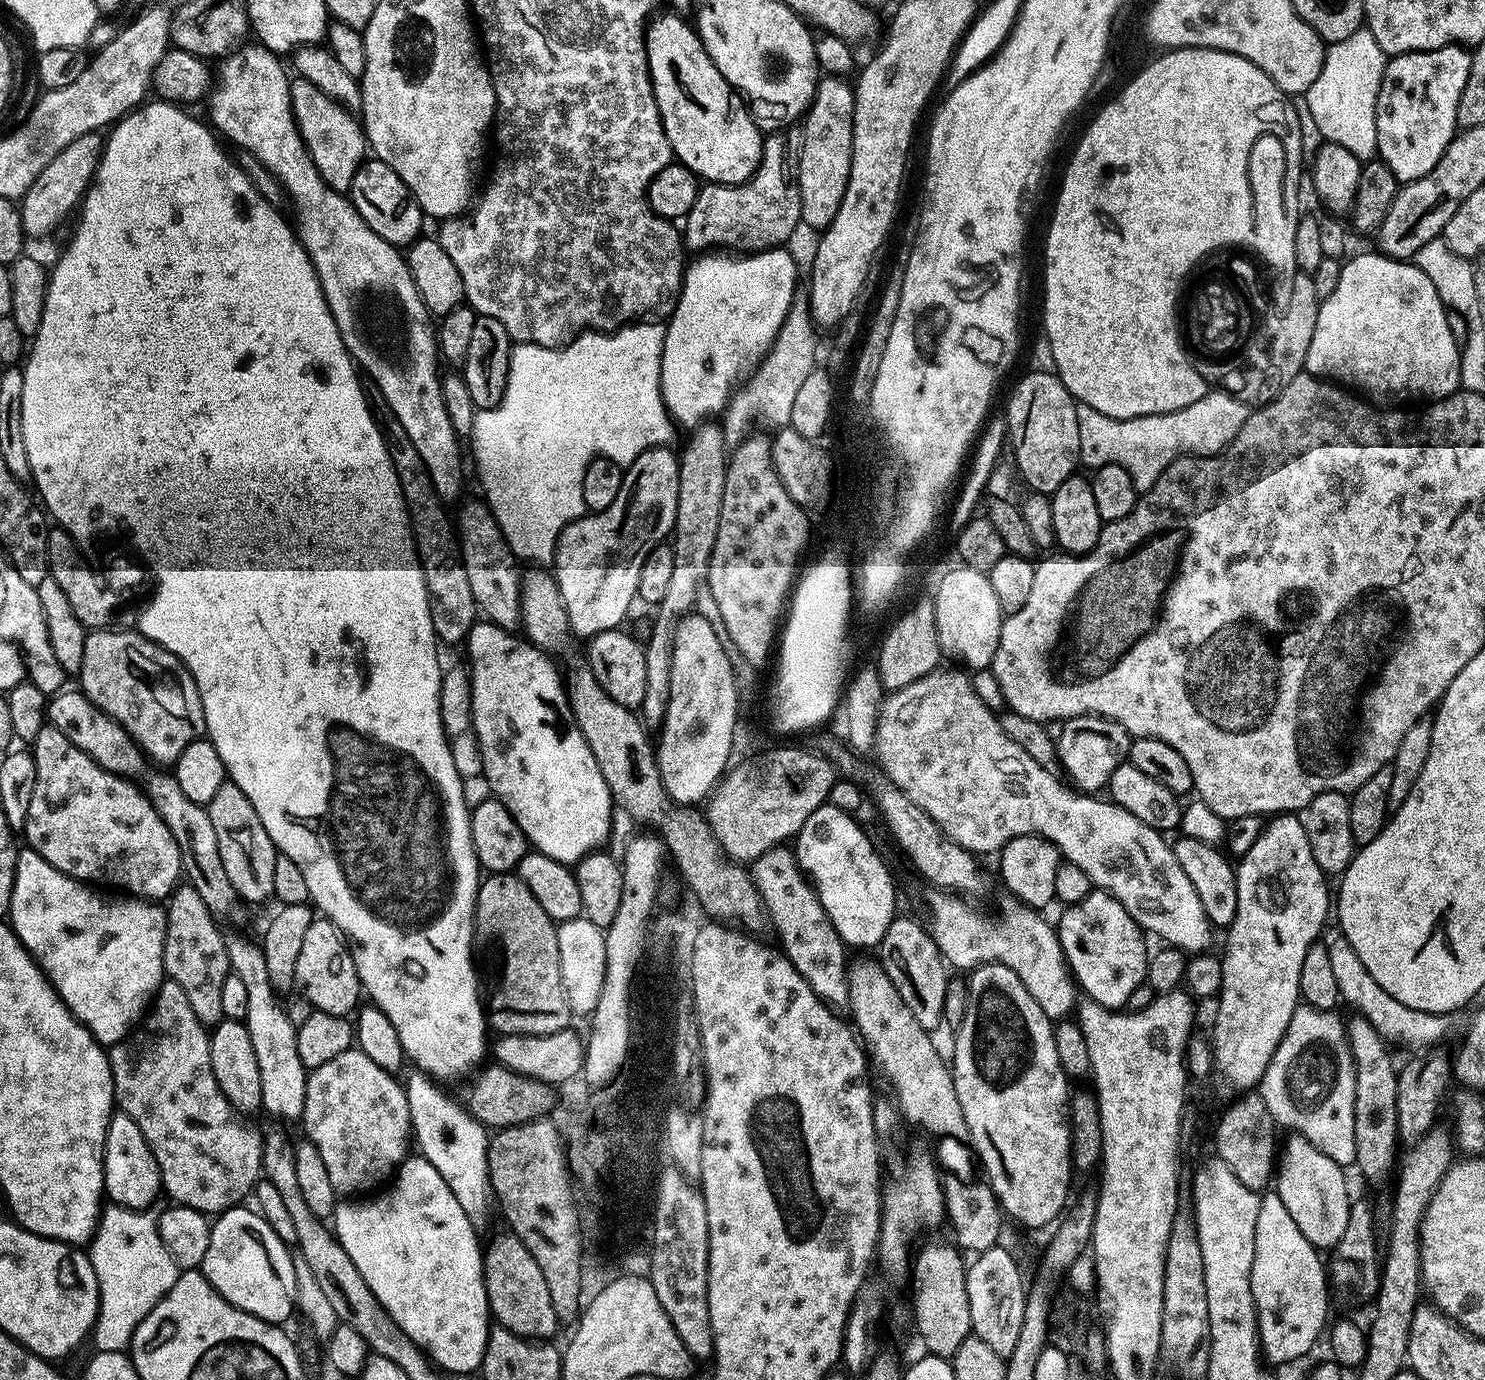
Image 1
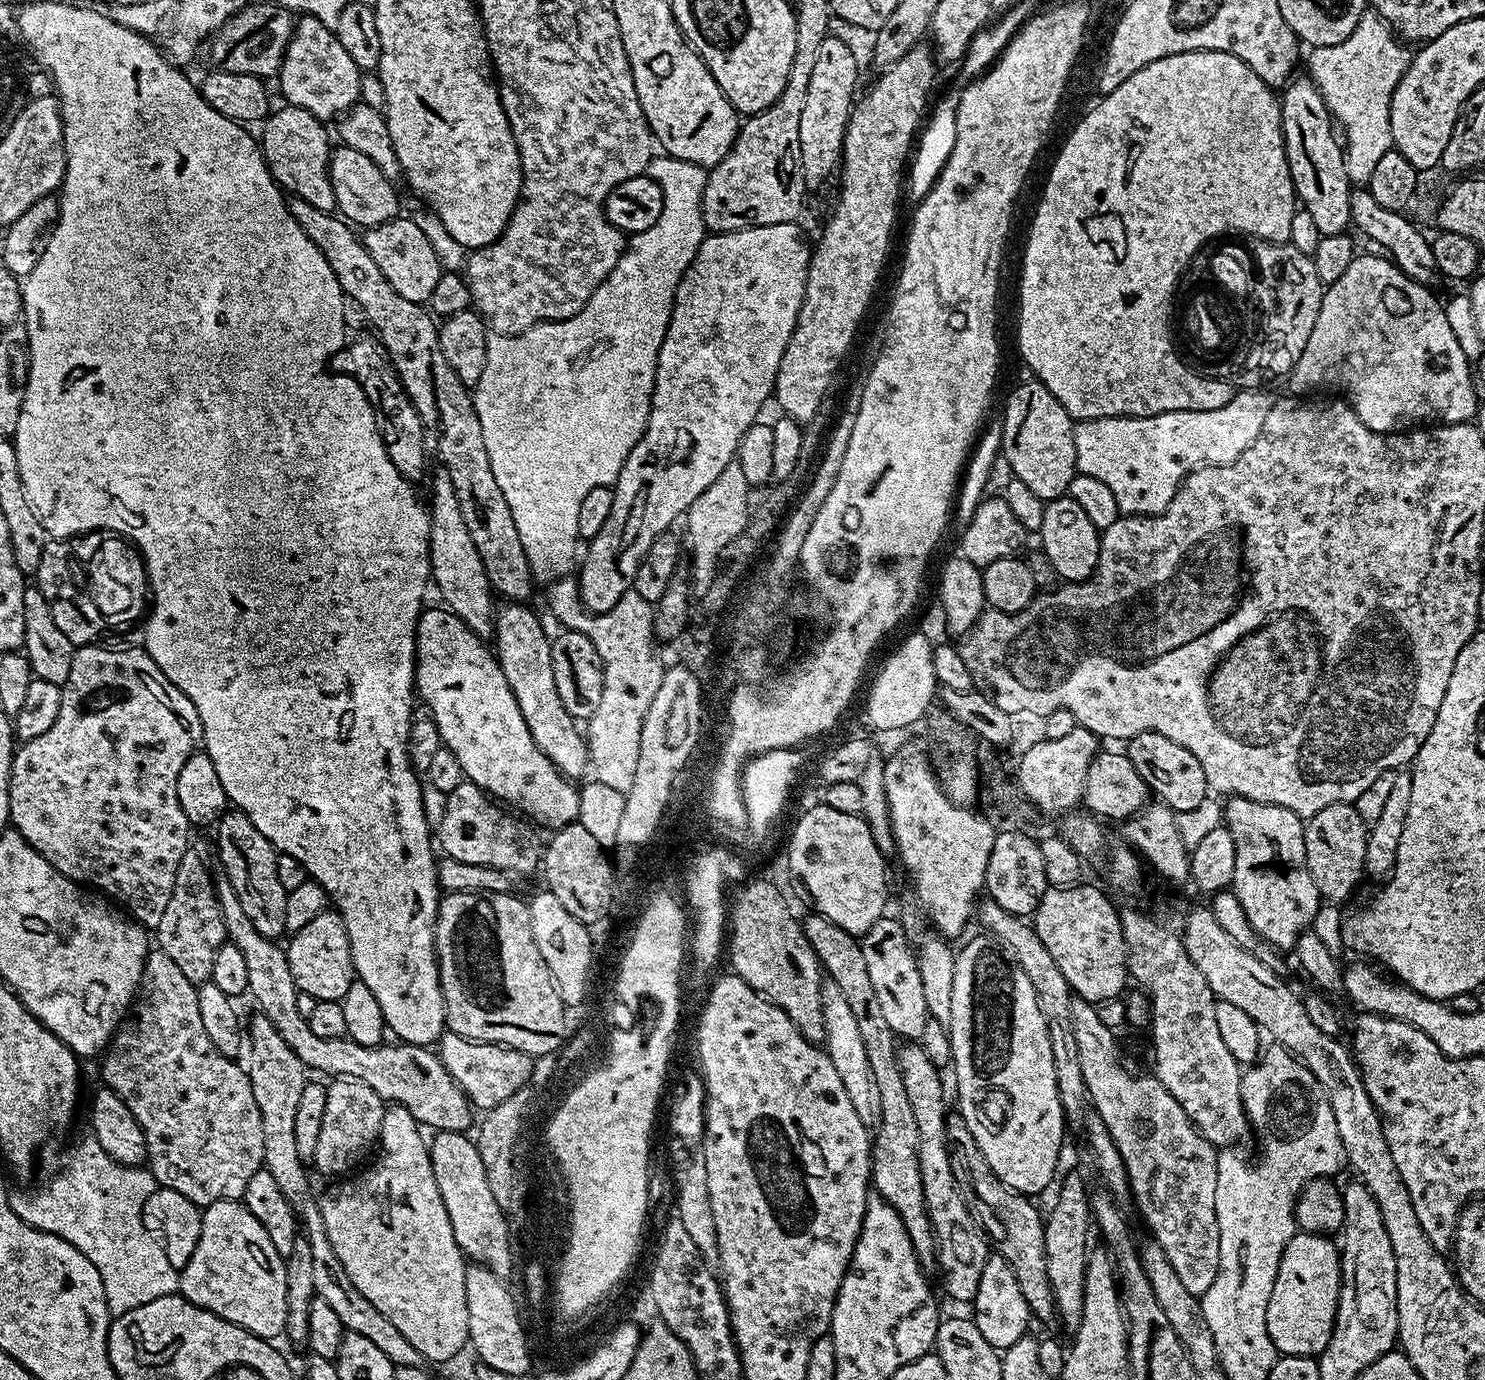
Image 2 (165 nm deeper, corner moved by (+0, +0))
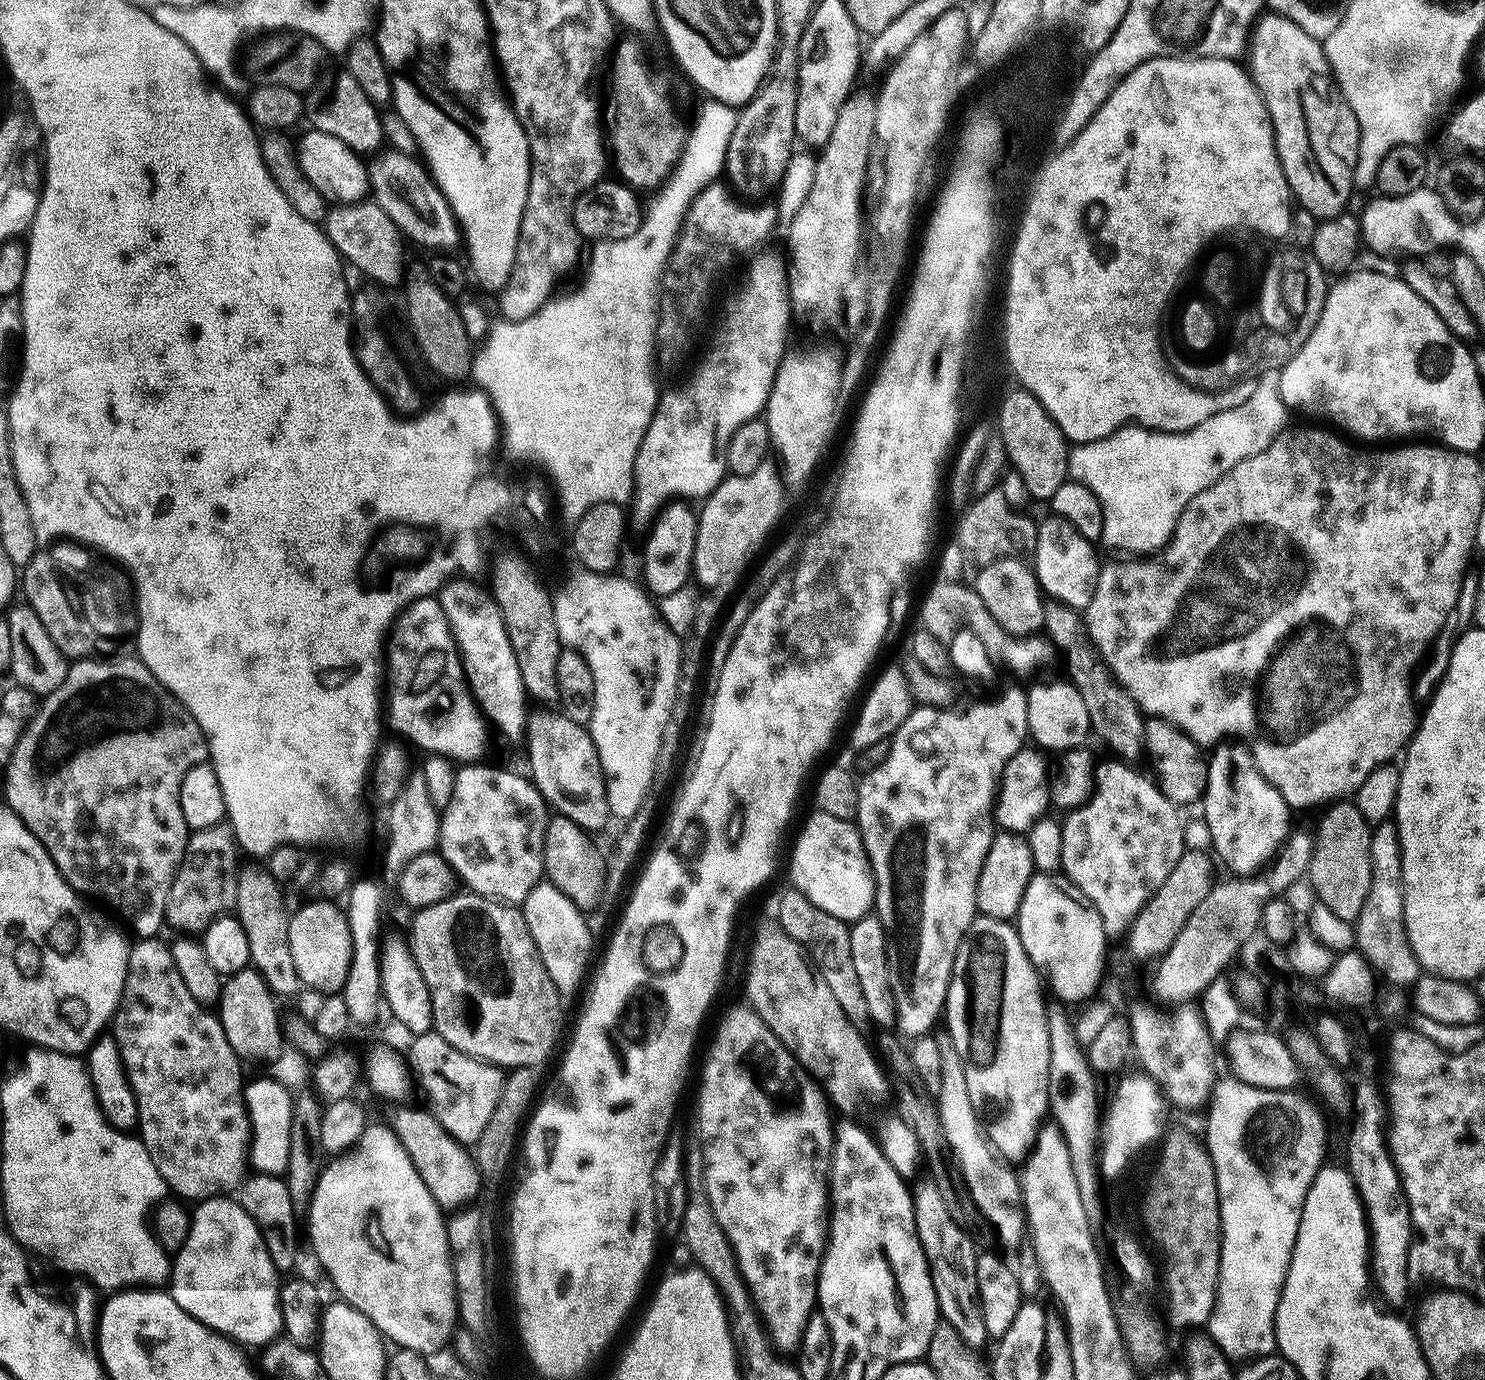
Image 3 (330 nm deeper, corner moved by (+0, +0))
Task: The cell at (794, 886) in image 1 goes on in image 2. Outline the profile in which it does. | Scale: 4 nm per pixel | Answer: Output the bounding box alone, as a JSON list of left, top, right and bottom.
[822,983,880,1126]

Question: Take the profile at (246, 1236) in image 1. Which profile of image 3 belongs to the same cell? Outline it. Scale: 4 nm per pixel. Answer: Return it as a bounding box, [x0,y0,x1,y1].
[170,1194,282,1345]

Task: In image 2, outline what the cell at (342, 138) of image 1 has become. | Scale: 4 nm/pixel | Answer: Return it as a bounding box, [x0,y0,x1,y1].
[258,103,336,212]

